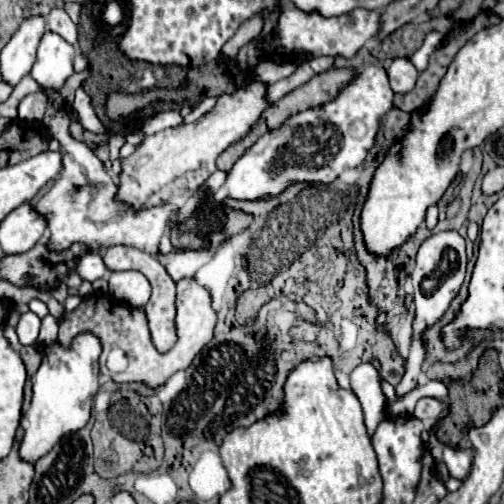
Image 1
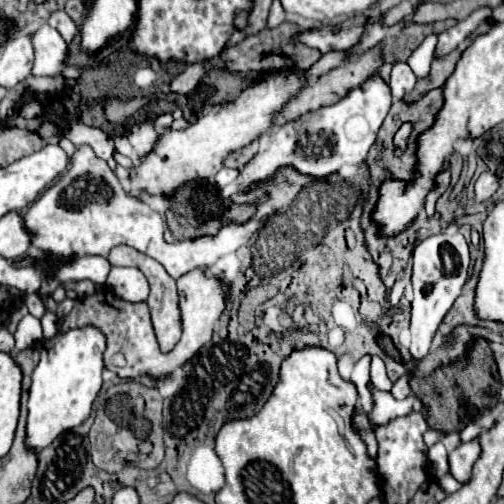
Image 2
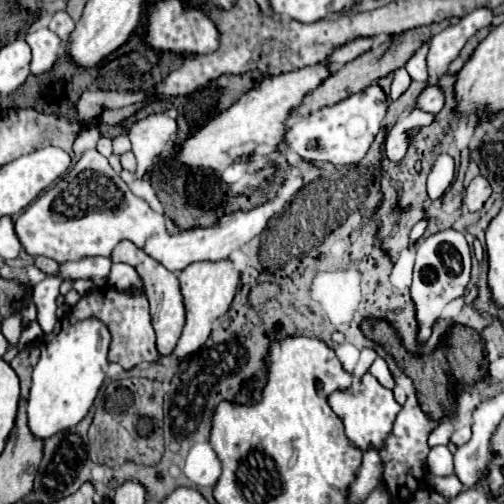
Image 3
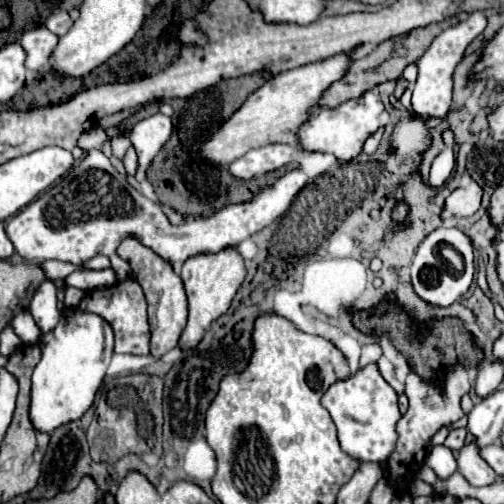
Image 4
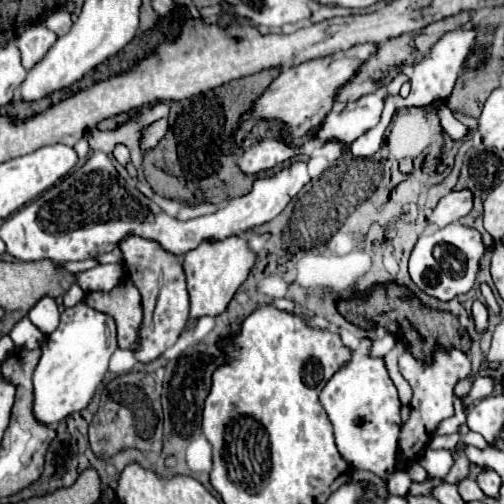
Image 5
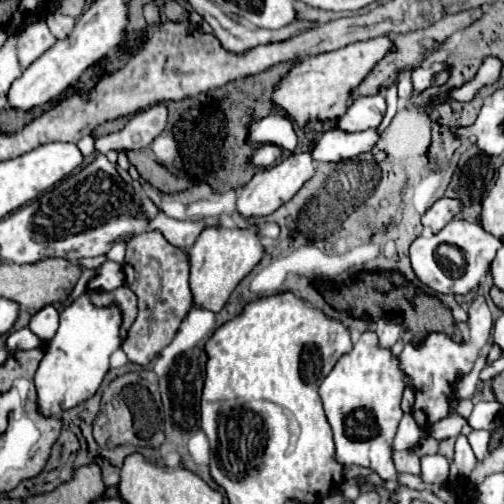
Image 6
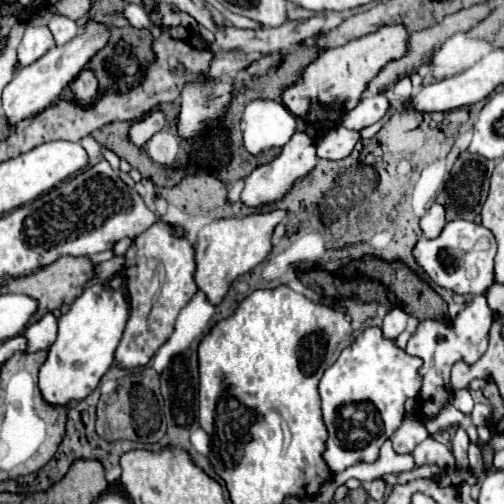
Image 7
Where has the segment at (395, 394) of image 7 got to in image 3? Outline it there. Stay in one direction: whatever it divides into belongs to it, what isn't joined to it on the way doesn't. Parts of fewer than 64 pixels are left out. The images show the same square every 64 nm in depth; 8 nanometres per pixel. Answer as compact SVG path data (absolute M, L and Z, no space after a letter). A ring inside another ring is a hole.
M370 372L362 378L358 388L352 388L346 392L334 392L328 398L328 404L342 418L344 428L346 428L346 436L350 438L350 442L362 450L366 450L370 444L374 444L376 450L380 450L384 438L392 430L396 414L402 410L402 406L394 400L392 390L386 390L384 386L380 386Z

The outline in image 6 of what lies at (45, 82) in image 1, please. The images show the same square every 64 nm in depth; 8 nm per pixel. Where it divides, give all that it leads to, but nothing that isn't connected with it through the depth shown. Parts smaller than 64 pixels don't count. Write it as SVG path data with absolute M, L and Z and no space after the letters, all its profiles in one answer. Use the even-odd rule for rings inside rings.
M36 22L30 24L18 38L18 60L22 68L28 68L36 58L40 58L52 44L56 42L56 38L52 36L52 32L48 30L48 26L44 22Z

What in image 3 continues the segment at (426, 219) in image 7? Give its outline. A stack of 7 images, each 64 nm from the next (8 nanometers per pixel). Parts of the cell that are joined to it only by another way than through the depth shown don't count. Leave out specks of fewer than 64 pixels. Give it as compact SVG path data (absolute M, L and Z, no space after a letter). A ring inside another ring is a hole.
M476 176L472 182L470 182L470 186L468 186L468 190L466 190L466 194L462 194L462 202L464 202L464 206L468 208L468 210L480 210L482 208L482 204L490 198L490 194L492 194L492 186L488 184L488 180L484 180L484 176Z

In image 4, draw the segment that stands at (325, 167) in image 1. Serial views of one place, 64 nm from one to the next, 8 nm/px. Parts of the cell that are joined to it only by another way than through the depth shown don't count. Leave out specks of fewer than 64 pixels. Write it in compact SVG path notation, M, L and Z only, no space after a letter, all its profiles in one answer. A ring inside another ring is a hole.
M378 90L364 92L362 98L348 100L336 108L318 108L308 114L308 120L298 128L298 144L306 152L332 154L340 162L350 162L362 154L364 142L380 128L382 124L382 100Z

